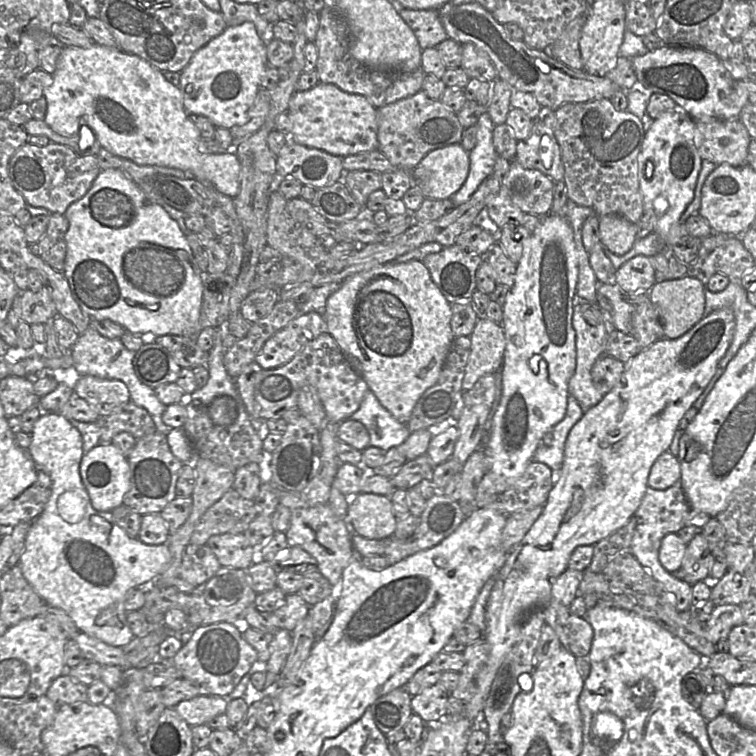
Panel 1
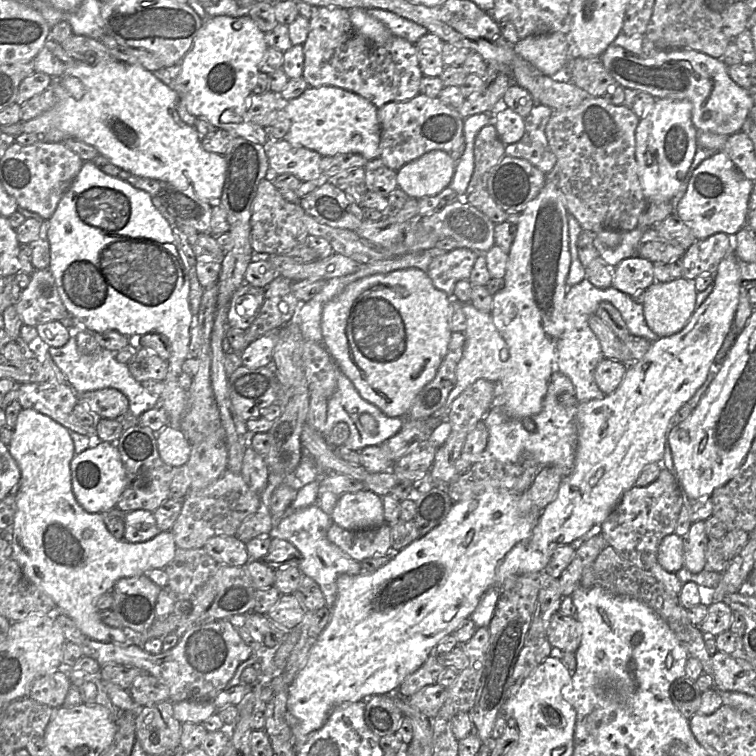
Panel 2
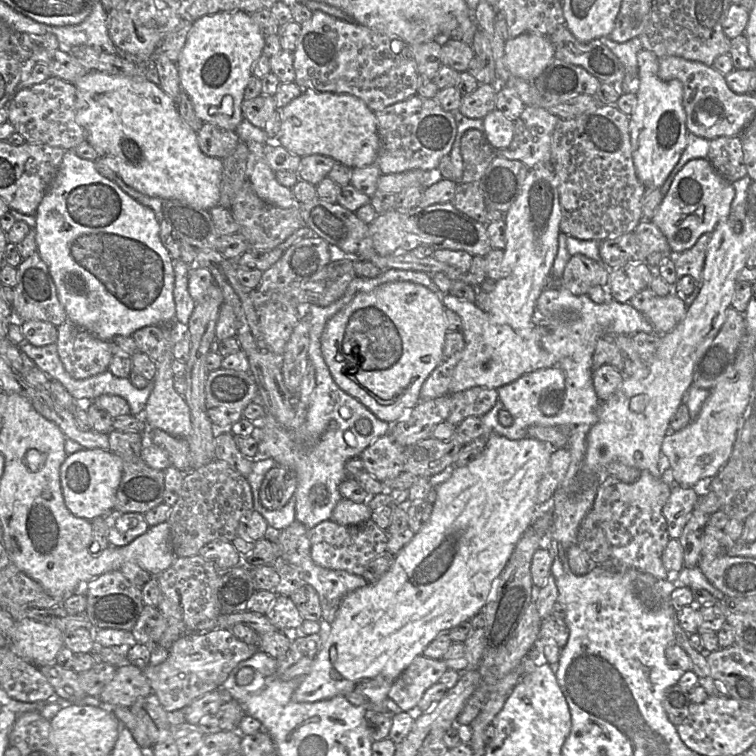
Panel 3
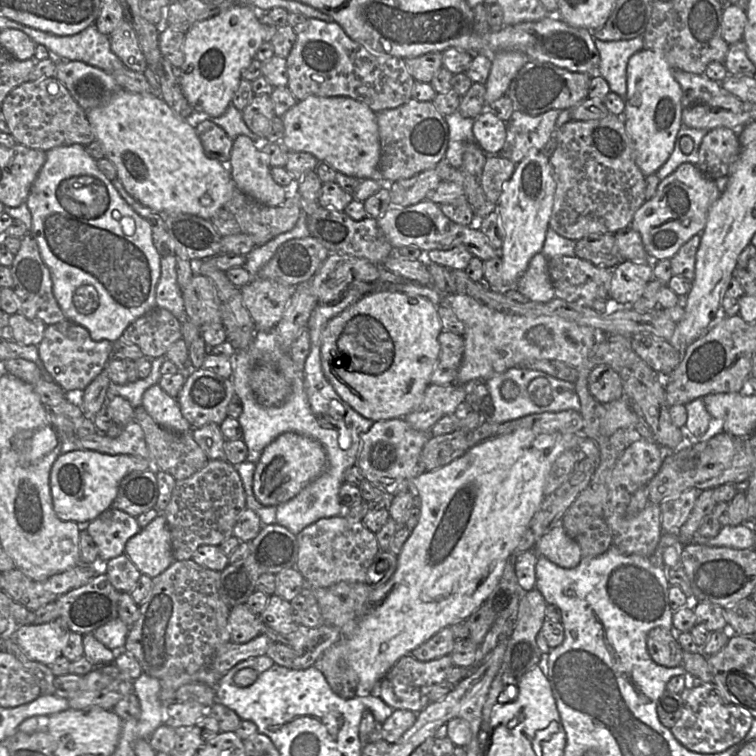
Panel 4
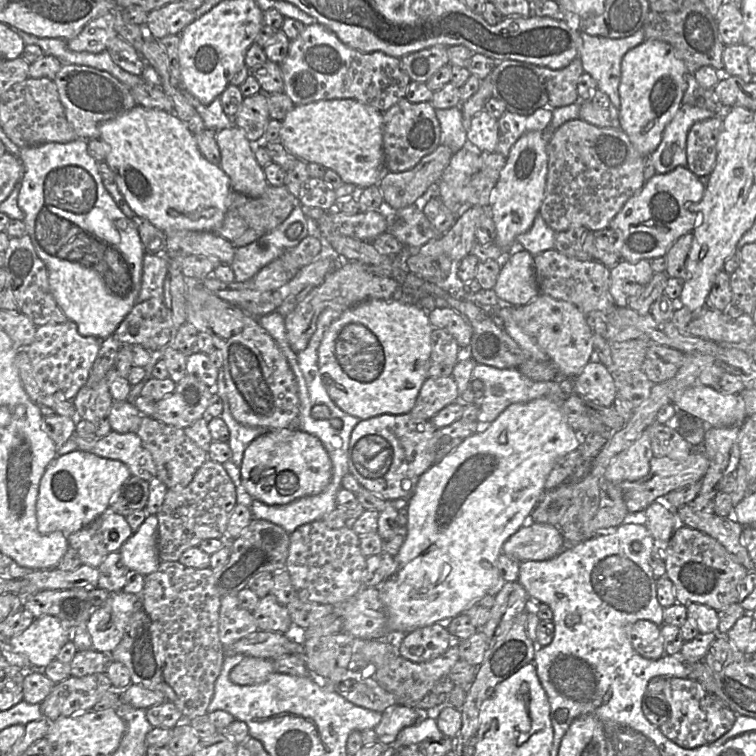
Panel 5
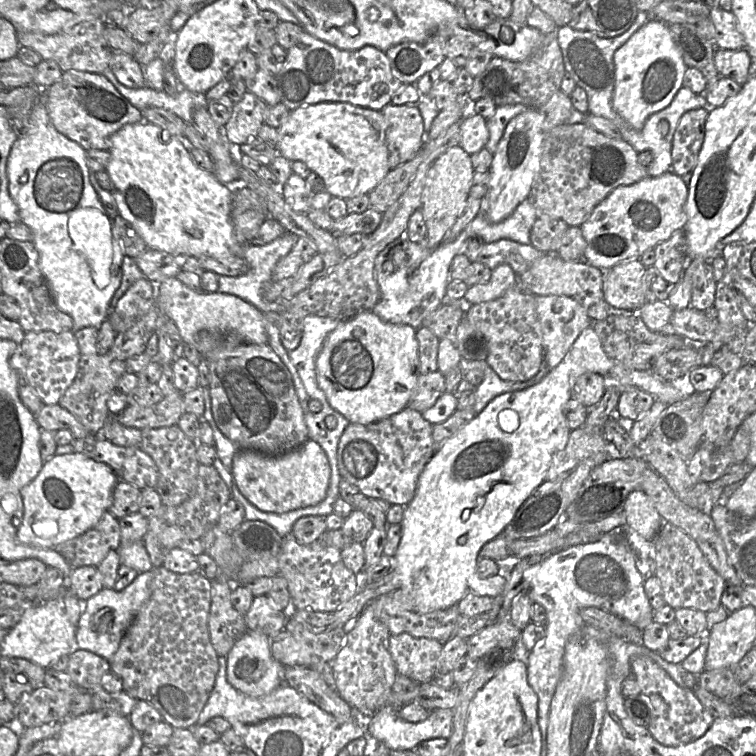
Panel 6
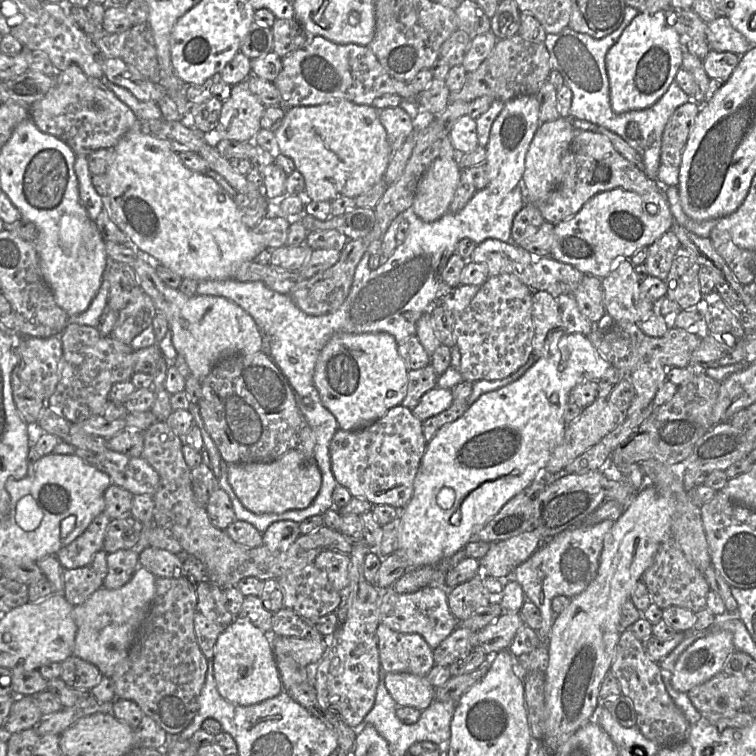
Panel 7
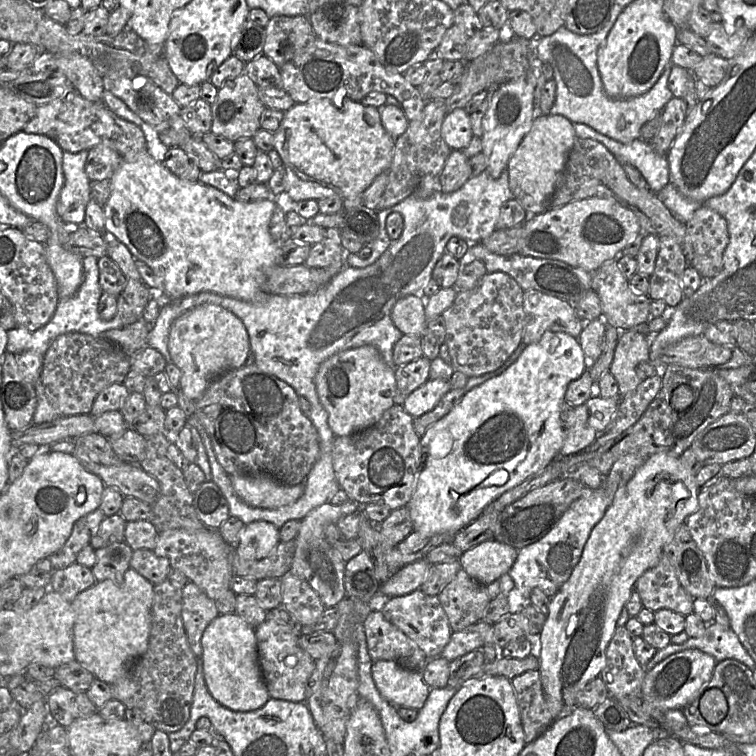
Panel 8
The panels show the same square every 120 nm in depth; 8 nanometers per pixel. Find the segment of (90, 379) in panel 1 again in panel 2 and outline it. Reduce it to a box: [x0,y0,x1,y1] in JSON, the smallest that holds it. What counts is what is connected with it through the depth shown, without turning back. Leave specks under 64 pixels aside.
[78,388,129,419]

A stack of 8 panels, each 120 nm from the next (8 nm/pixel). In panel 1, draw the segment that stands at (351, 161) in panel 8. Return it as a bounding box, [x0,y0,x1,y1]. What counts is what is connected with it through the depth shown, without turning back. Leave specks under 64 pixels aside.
[286,82,378,158]

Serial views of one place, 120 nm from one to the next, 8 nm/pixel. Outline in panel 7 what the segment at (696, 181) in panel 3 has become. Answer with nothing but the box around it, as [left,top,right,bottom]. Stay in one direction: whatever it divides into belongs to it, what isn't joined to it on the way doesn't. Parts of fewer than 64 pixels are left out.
[551,187,675,279]

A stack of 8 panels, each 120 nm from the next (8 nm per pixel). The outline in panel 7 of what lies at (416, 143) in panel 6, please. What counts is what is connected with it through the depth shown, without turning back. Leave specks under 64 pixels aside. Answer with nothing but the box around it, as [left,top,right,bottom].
[379,106,414,151]

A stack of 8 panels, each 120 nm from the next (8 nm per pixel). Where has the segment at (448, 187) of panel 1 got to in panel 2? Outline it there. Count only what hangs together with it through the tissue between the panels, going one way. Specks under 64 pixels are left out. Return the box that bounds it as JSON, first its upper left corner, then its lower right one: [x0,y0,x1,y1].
[397,150,455,198]

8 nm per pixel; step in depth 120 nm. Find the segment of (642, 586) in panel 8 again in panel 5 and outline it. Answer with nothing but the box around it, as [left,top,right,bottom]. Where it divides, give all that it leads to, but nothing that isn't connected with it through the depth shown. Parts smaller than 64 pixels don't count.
[664,525,749,612]

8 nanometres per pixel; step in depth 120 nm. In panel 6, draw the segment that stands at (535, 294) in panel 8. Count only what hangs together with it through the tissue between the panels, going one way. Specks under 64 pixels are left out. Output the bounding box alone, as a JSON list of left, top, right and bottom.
[535,295,593,369]

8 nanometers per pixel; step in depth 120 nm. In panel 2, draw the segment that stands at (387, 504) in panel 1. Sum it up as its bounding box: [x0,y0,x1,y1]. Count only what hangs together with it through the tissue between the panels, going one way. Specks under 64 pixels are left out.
[331,489,383,531]

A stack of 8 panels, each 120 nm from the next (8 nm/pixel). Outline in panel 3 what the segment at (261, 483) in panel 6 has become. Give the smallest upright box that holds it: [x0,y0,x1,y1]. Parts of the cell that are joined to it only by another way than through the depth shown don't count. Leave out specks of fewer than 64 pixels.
[260,465,297,510]

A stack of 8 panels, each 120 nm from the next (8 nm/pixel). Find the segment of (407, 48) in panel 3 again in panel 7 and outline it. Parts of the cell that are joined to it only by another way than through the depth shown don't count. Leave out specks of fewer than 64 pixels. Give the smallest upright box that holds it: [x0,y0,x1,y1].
[273,36,419,109]

